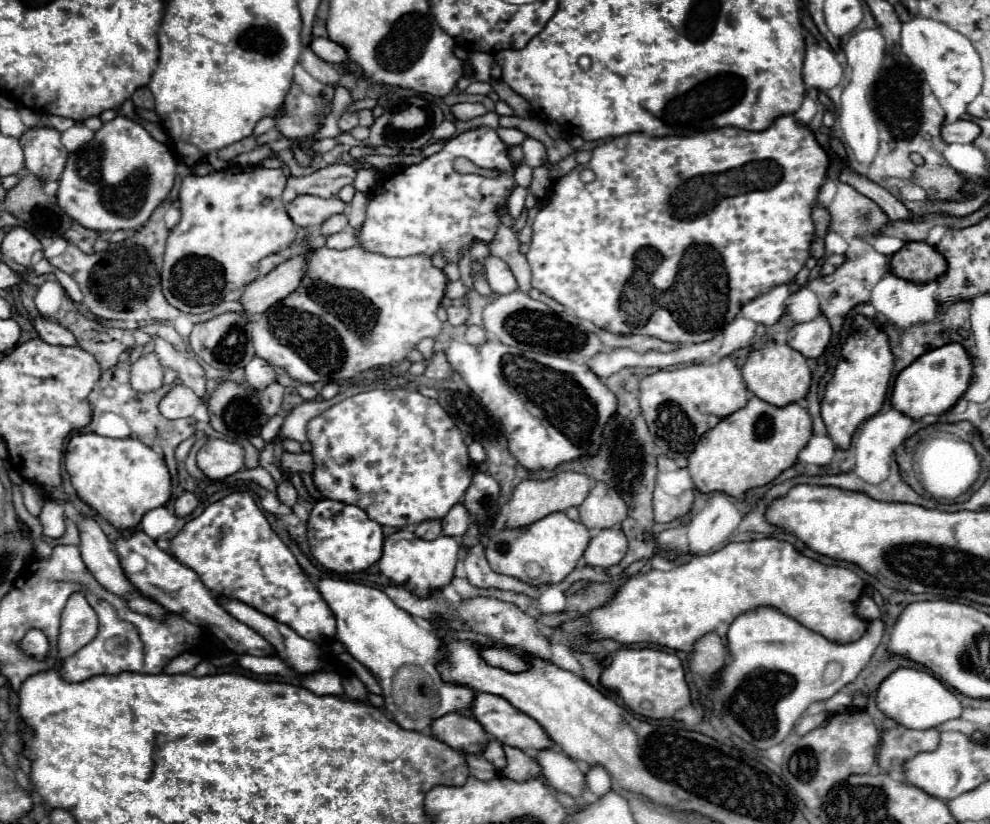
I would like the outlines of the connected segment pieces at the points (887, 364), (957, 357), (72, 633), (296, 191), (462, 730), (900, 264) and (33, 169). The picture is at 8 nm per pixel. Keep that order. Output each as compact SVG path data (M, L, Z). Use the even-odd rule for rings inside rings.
M855 315L853 325L861 329L851 331L847 341L841 345L839 363L833 371L831 381L825 387L825 397L821 401L821 417L825 421L827 433L841 449L847 449L855 429L863 421L879 413L879 409L883 407L891 373L893 373L893 363L895 363L895 357L891 355L889 337L875 325L873 319Z
M947 343L927 355L921 355L907 371L901 371L895 379L891 393L891 407L911 419L923 419L927 415L941 415L951 409L967 391L971 381L971 357L959 343Z
M77 591L69 597L69 601L63 609L63 615L61 615L59 657L63 659L63 655L65 657L73 655L83 645L87 645L89 639L93 639L95 635L97 635L97 613L87 603L85 595L81 591Z
M337 163L327 165L307 177L289 177L283 191L283 203L291 203L297 195L317 195L317 197L337 197L339 189L353 183L357 171L351 165Z
M447 713L439 719L433 719L431 733L449 747L473 755L479 755L489 741L489 735L483 731L483 727L475 719L461 713Z
M907 243L891 255L889 265L893 275L915 283L933 281L947 271L947 261L943 255L927 243Z
M33 127L21 135L25 167L43 183L57 181L67 163L69 151L61 143L61 133L53 127Z

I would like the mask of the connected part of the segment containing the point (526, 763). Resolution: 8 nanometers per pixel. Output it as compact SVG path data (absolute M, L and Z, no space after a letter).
M505 747L505 755L507 755L507 767L503 769L503 775L507 775L509 779L523 781L523 779L533 779L541 773L537 761L529 757L525 751L515 747Z

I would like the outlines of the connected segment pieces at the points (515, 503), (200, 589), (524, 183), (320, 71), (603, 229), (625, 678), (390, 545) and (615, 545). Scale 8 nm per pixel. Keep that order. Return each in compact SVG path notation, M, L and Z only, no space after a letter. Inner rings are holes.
M563 471L559 475L553 475L551 479L525 479L515 487L513 497L509 501L507 527L527 527L549 513L565 511L571 505L581 505L583 499L589 495L591 487L593 479L577 471Z
M133 531L129 537L119 537L117 541L113 541L115 545L115 553L120 559L121 566L127 579L149 599L157 601L159 605L163 605L167 611L177 613L181 617L185 617L187 621L205 627L209 633L213 633L219 641L223 641L223 645L237 655L257 655L257 657L267 657L273 655L273 647L251 627L247 627L245 623L239 623L233 615L229 615L211 595L211 591L207 591L207 587L203 587L201 579L195 575L195 571L191 571L189 567L185 567L183 563L179 563L177 559L173 559L169 553L161 551L155 541L151 537L147 537L143 531Z
M521 161L515 169L515 183L521 187L529 187L531 183L531 167L527 167L525 161Z
M305 47L303 53L301 53L301 65L307 69L309 75L313 75L313 77L315 77L317 81L321 81L323 85L335 87L337 81L339 81L339 77L341 77L335 67L331 67L327 61L319 59L309 47Z
M791 115L775 119L775 123L769 129L759 131L759 133L743 131L735 127L723 127L723 129L713 129L707 133L697 133L697 135L687 135L687 137L649 137L645 133L629 133L623 137L615 137L613 141L607 141L595 147L593 157L587 165L577 165L571 173L563 175L561 179L553 183L547 205L539 209L533 221L533 239L527 251L527 261L533 273L531 283L541 293L553 297L555 301L571 309L577 317L587 319L595 323L597 327L607 329L611 333L653 335L653 337L659 337L661 341L671 341L671 343L707 341L715 337L725 323L733 321L741 305L745 305L759 293L769 291L775 285L787 283L801 271L801 267L805 265L809 257L809 245L813 241L813 229L815 229L811 221L811 209L815 205L815 195L825 179L827 167L829 167L827 153L819 147L813 133L807 127L799 125ZM585 167L595 173L595 179L591 183L583 183L579 179ZM643 247L653 247L661 255L655 255L655 251L643 251Z
M619 649L603 669L601 685L615 691L633 713L649 719L671 719L675 711L691 703L679 657L659 649Z
M399 529L393 535L385 537L383 555L377 561L377 565L381 573L385 573L393 583L413 589L419 597L427 597L431 591L451 583L453 569L457 563L457 551L459 551L459 543L455 537L439 535L433 541L425 541L425 539L419 539L409 529Z
M601 529L583 555L583 561L591 567L611 567L619 563L627 553L627 537L621 529Z

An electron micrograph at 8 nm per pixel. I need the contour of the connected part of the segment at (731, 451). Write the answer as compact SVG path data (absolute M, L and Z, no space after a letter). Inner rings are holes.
M751 397L743 409L721 419L701 437L689 455L691 479L699 491L723 491L735 499L743 499L747 489L767 485L791 467L811 435L811 417L799 403L775 407L759 397Z

